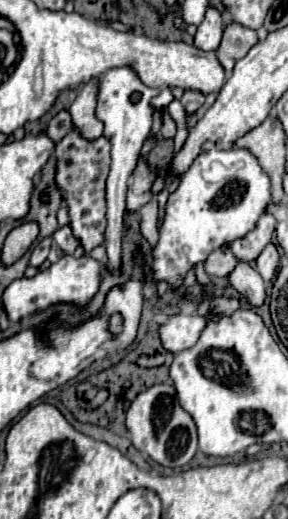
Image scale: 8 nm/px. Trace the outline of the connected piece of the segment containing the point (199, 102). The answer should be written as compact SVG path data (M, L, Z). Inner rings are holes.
M186 90L184 96L182 96L182 106L186 108L186 114L194 114L205 102L205 97L198 92L192 92L192 90Z

